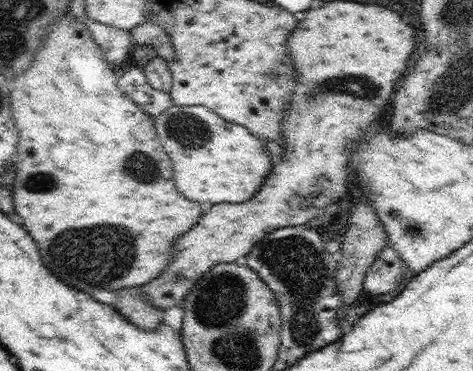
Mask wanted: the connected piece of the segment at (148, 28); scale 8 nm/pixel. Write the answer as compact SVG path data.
M147 16L147 21L132 28L130 30L133 41L132 43L138 45L146 45L152 47L158 52L158 57L164 59L168 63L173 61L174 47L170 40L170 36L166 34L166 31L154 24L151 18Z

